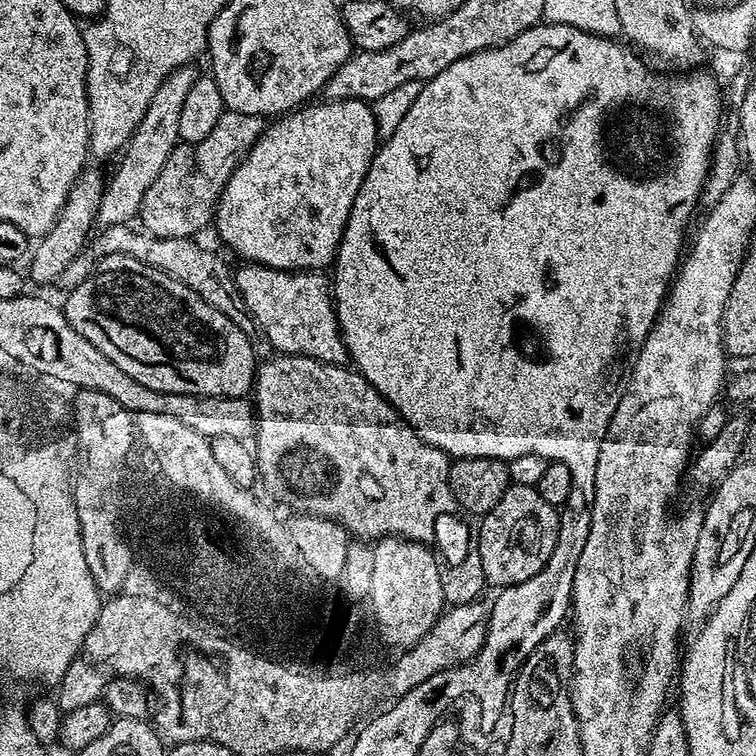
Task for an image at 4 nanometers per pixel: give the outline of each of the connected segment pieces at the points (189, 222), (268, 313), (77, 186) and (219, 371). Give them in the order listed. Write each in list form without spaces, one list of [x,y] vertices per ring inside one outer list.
[[[226,110],[218,118],[218,126],[214,126],[214,130],[210,130],[204,140],[197,144],[177,144],[170,158],[166,158],[162,174],[154,178],[150,190],[146,190],[142,198],[139,223],[144,223],[141,225],[152,235],[162,238],[192,238],[197,235],[195,232],[202,231],[207,224],[209,227],[213,223],[216,205],[220,202],[226,182],[265,127],[265,117]]]
[[[247,262],[239,266],[241,268],[237,267],[234,275],[238,290],[242,294],[242,302],[246,302],[246,310],[251,314],[252,320],[260,327],[269,345],[277,353],[314,358],[324,364],[347,365],[349,363],[348,348],[344,344],[344,335],[340,332],[340,323],[336,317],[336,302],[332,298],[332,286],[329,277],[324,277],[323,271],[287,272]]]
[[[93,166],[85,167],[77,180],[70,186],[70,194],[54,222],[54,226],[44,236],[39,237],[40,244],[31,253],[32,256],[32,280],[36,284],[48,284],[56,280],[68,268],[68,263],[79,254],[84,248],[87,240],[88,230],[97,221],[96,214],[98,206],[102,202],[102,194],[106,183],[106,176],[103,176]]]
[[[115,252],[112,256],[104,256],[101,261],[101,264],[93,270],[92,276],[86,277],[65,298],[64,304],[62,303],[62,311],[70,322],[70,326],[74,326],[74,330],[78,330],[78,334],[82,334],[94,346],[98,346],[98,350],[102,350],[102,354],[106,354],[106,358],[110,358],[110,362],[114,362],[114,366],[118,366],[118,370],[130,374],[130,378],[134,378],[134,382],[142,382],[142,386],[150,386],[150,390],[155,392],[194,394],[195,396],[247,397],[253,391],[258,367],[256,350],[253,348],[251,340],[248,339],[248,335],[234,322],[230,322],[230,318],[226,314],[214,310],[214,306],[210,306],[198,293],[190,290],[190,286],[186,286],[180,280],[174,279],[170,274],[166,274],[163,268],[155,268],[138,258],[127,256],[121,252]]]

